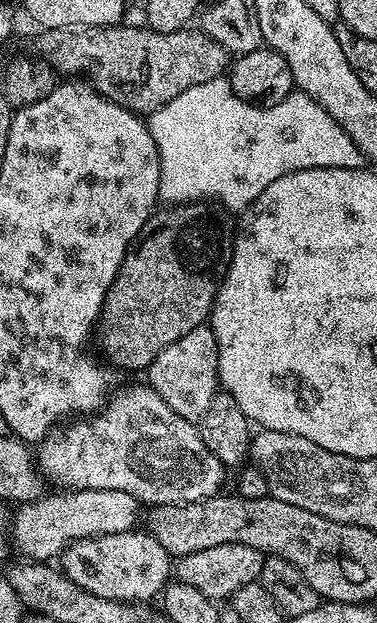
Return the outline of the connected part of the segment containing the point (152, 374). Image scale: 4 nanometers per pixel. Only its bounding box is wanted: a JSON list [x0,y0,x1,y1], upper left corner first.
[146,324,220,423]

